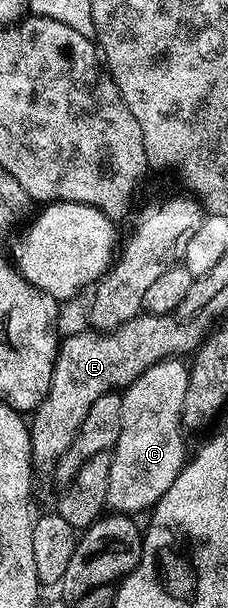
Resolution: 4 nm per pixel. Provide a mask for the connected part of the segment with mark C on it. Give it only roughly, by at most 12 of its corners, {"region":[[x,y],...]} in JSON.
{"region":[[189,365],[123,391],[106,505],[153,509],[188,458]]}

